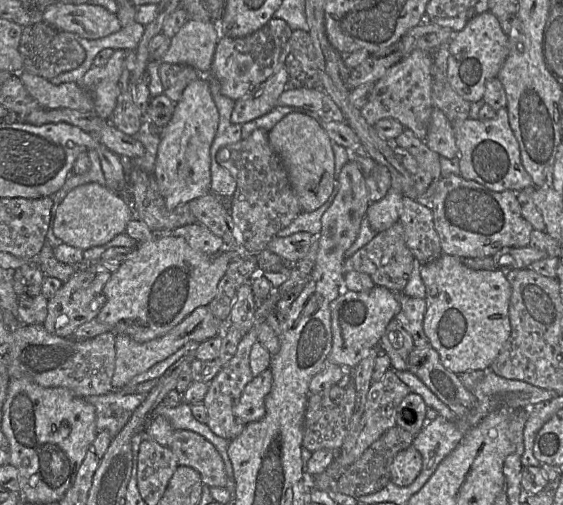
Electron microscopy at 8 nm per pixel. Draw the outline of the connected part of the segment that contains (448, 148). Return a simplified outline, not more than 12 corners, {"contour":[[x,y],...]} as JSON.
{"contour":[[431,113],[425,144],[447,159],[458,157],[452,124]]}

